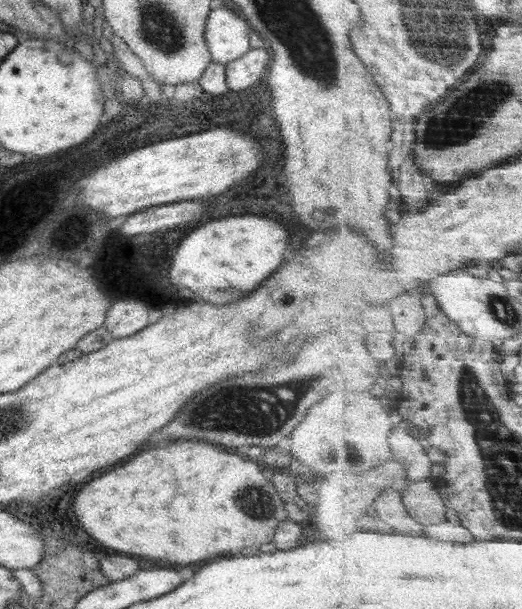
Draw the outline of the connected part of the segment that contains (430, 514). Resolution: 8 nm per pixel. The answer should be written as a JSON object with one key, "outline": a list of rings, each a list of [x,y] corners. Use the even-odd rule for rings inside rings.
{"outline":[[[432,479],[420,480],[404,485],[402,503],[409,515],[425,526],[444,523],[446,510],[440,491],[436,489]]]}

